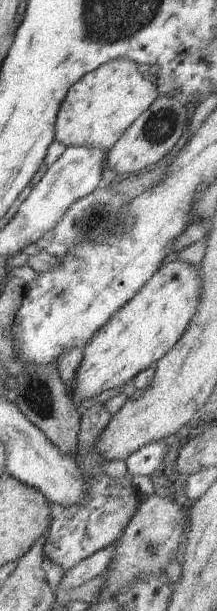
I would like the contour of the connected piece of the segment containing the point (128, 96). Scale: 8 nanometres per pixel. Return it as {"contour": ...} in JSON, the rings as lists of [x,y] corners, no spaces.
{"contour":[[[118,58],[81,77],[59,107],[55,139],[66,147],[88,146],[105,152],[110,149],[159,96],[152,79],[141,74],[138,67],[134,61]]]}

